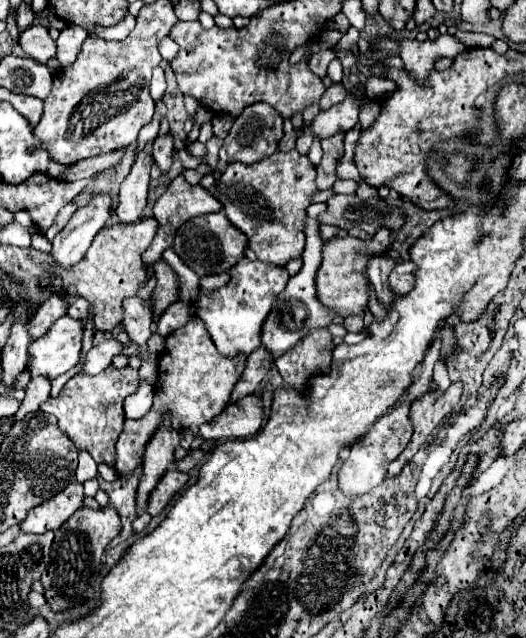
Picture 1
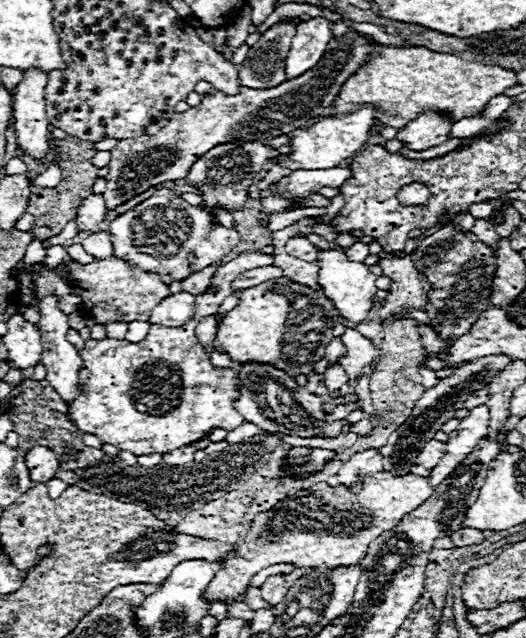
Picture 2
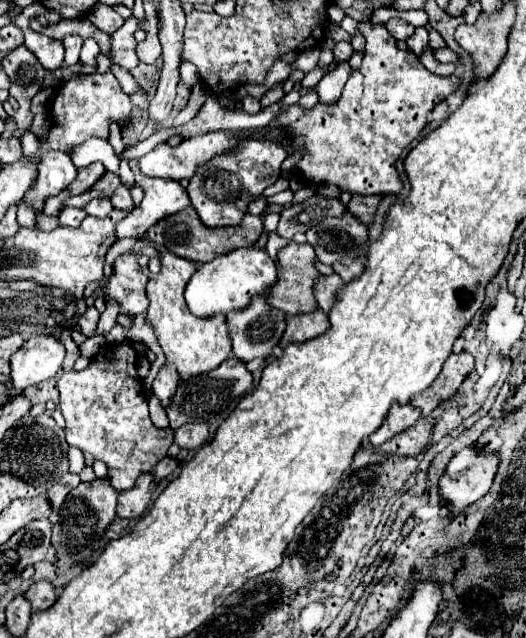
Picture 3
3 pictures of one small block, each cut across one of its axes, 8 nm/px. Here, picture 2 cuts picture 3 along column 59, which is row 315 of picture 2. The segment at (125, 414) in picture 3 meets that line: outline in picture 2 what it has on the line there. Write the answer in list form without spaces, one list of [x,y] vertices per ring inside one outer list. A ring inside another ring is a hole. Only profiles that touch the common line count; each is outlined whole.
[[[410,256],[404,260],[384,258],[378,264],[384,270],[384,276],[394,280],[392,292],[386,298],[386,306],[380,310],[380,318],[388,318],[390,314],[406,314],[410,306],[418,310],[426,306],[426,290],[430,290],[430,284],[412,266]]]

